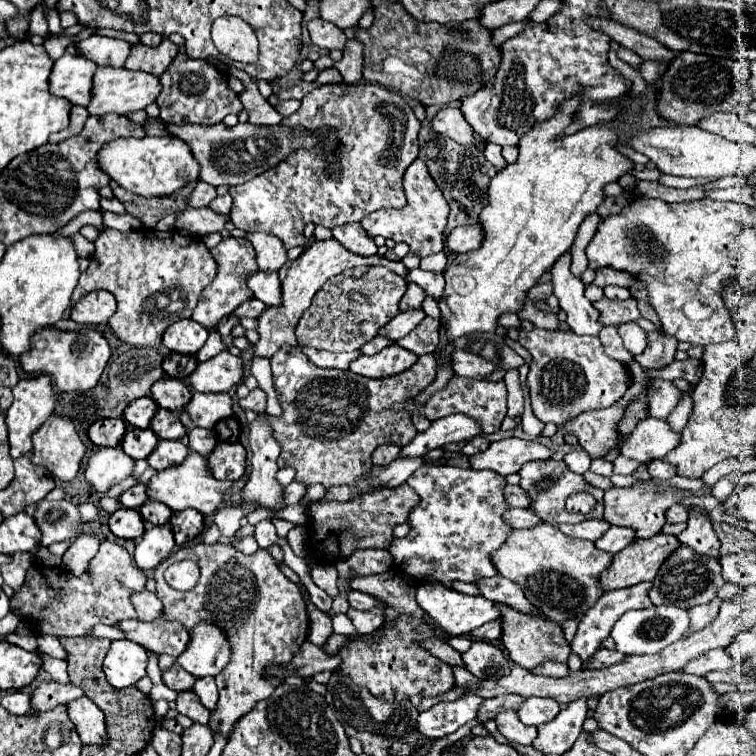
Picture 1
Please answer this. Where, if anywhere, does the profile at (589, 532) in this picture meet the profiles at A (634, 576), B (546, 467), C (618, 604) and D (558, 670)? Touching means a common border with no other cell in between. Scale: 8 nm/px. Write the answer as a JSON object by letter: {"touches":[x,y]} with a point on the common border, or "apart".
{"A":"apart","B":{"touches":[580,521]},"C":"apart","D":"apart"}

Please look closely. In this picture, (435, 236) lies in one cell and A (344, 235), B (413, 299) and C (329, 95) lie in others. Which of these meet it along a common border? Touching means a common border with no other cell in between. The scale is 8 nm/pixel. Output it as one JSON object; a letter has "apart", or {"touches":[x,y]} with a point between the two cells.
{"A":{"touches":[365,231]},"B":"apart","C":{"touches":[404,195]}}

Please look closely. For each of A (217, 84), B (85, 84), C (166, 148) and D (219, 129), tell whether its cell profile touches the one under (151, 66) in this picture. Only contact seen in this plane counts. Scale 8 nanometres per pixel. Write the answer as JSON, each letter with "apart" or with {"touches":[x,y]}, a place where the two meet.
{"A":{"touches":[169,63]},"B":"apart","C":"apart","D":"apart"}

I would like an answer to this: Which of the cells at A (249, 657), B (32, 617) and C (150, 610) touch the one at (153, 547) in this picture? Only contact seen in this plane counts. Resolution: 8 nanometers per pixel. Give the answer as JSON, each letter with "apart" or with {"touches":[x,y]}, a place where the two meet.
{"A":{"touches":[165,558]},"B":{"touches":[137,565]},"C":"apart"}

